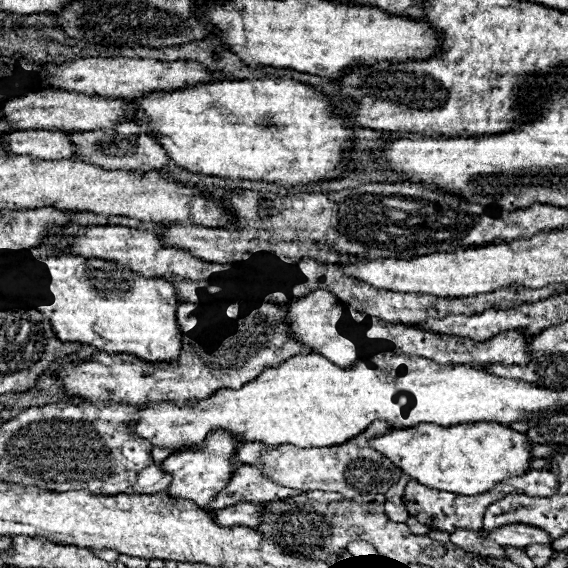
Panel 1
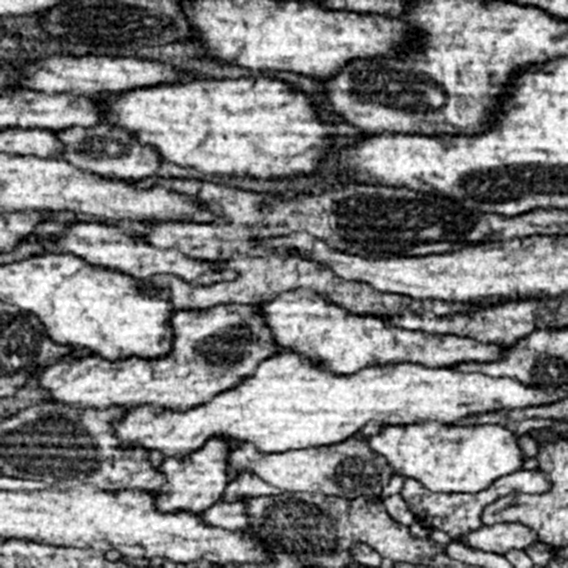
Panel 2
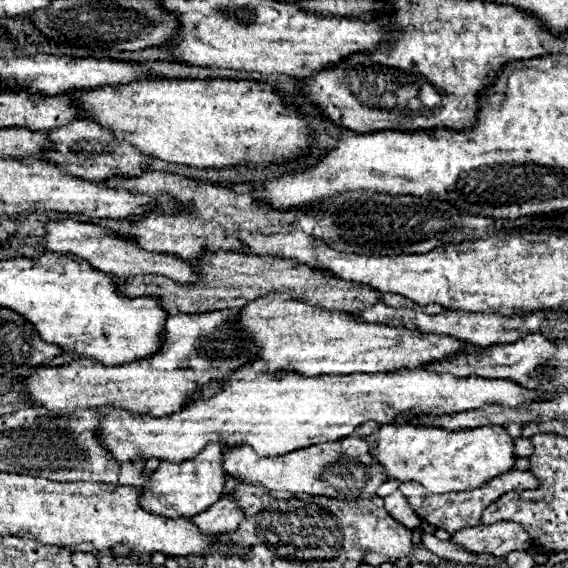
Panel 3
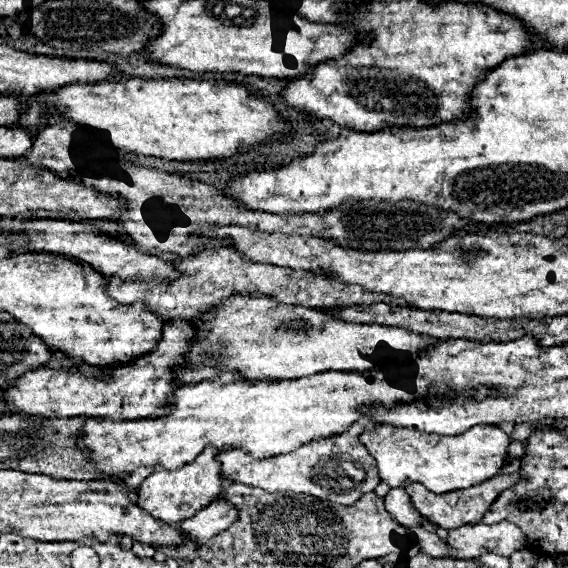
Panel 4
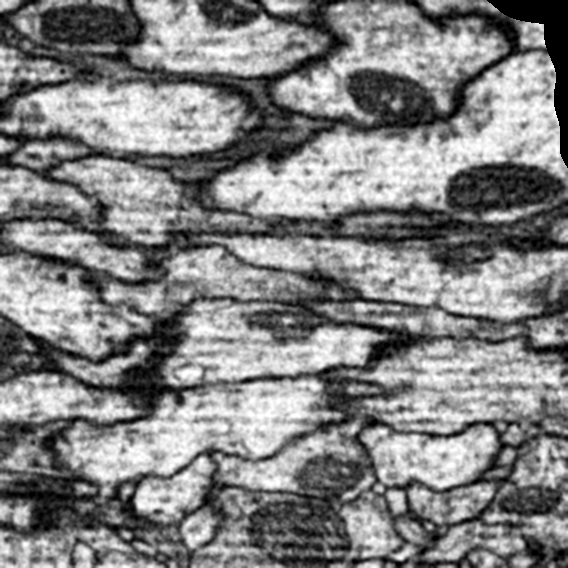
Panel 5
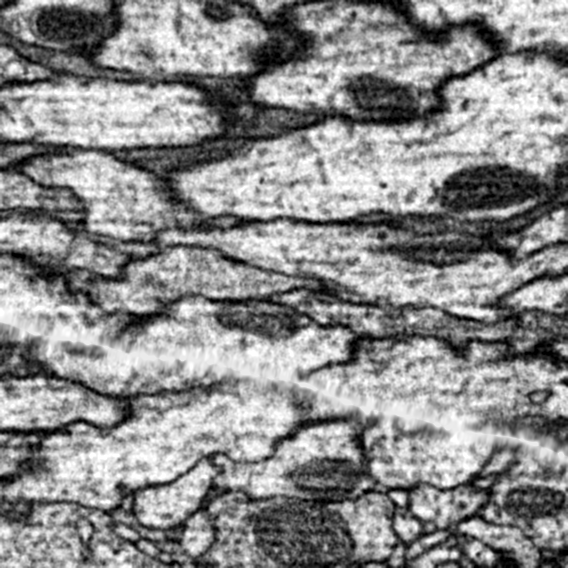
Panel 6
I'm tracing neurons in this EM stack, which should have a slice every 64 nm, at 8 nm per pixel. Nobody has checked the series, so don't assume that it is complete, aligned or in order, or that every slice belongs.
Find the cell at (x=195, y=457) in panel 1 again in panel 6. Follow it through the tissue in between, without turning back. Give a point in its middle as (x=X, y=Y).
(x=167, y=506)

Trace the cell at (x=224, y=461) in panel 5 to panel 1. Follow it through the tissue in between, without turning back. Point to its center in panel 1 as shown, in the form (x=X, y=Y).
(x=352, y=468)

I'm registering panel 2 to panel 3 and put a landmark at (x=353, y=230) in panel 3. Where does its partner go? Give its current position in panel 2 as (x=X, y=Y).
(x=353, y=230)

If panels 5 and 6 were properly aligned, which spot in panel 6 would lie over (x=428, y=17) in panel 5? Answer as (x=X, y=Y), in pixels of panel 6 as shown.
(x=423, y=16)

